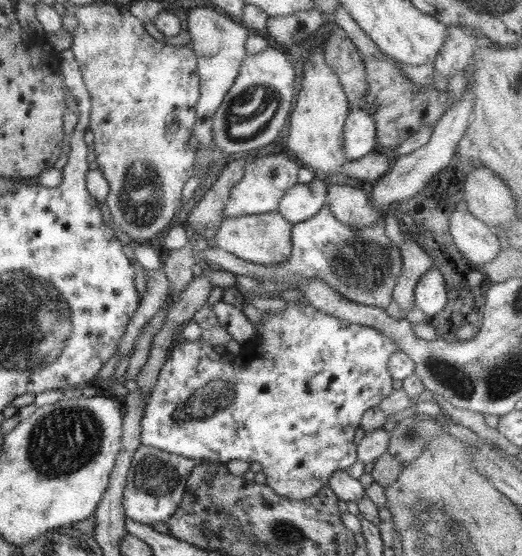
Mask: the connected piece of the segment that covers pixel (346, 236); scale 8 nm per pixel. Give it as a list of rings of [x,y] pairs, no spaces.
[[[325,204],[314,217],[293,225],[291,243],[291,257],[284,263],[271,266],[278,267],[280,273],[287,271],[298,273],[305,279],[322,279],[340,296],[365,306],[386,309],[392,301],[402,259],[397,245],[382,235],[382,223],[378,223],[374,235],[370,235],[370,231],[340,223]]]

